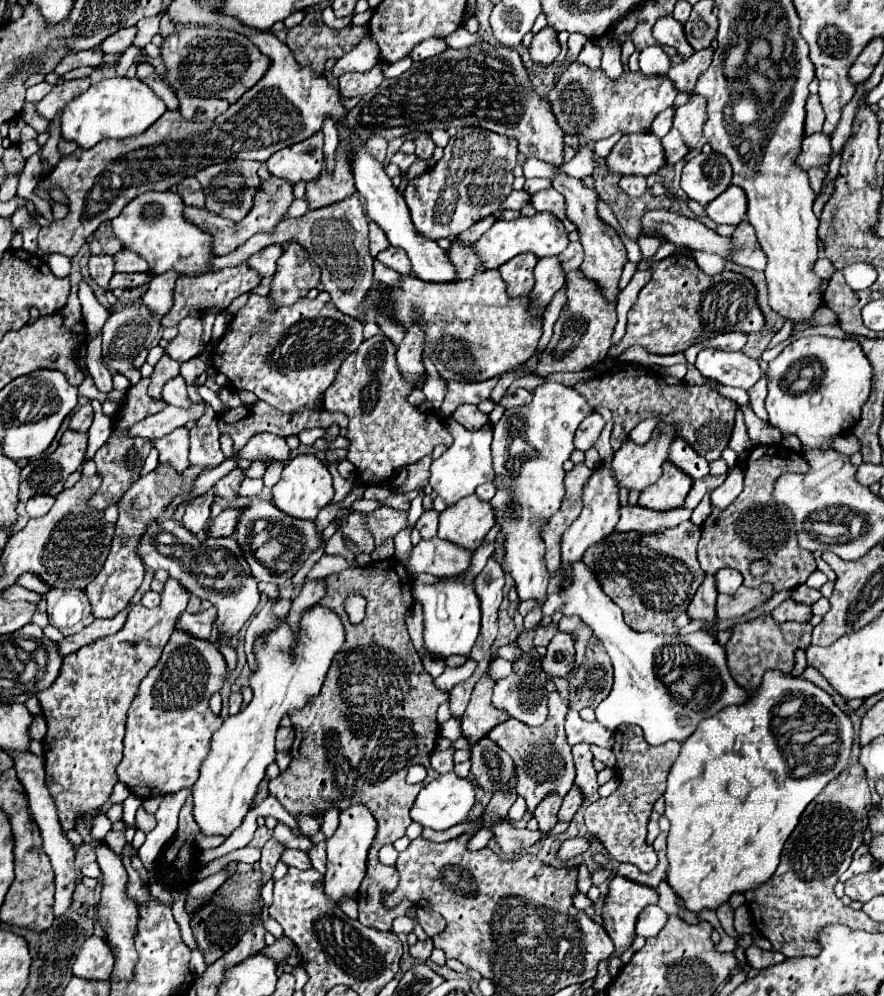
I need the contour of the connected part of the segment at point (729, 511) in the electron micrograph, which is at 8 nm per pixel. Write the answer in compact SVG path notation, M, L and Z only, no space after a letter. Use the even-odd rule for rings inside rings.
M757 446L749 452L745 460L745 488L735 498L735 502L725 508L709 514L709 518L701 526L701 540L699 540L699 560L705 566L705 562L711 562L709 572L715 574L721 568L735 568L745 576L745 586L759 586L765 580L771 580L775 586L775 592L785 588L795 588L803 584L815 570L815 558L809 550L803 550L797 544L797 538L793 534L793 520L789 510L785 510L781 504L775 504L771 498L773 482L783 472L807 472L809 464L799 452L789 450L785 446ZM767 558L771 562L769 572L763 578L753 578L749 572L749 562Z

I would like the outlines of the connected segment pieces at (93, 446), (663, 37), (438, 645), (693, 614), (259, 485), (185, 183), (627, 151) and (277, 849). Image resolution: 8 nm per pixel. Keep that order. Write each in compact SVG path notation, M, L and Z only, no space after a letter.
M92 400L91 405L95 410L95 414L93 423L88 432L88 446L85 460L94 458L95 452L105 444L111 435L115 422L113 416L103 414L99 401Z
M671 14L661 16L655 26L653 26L653 36L655 40L659 40L661 44L669 44L675 46L683 56L691 56L693 48L689 46L685 34L683 34L683 24L677 22Z
M449 582L449 584L417 584L413 586L413 598L423 604L425 616L425 646L431 654L439 658L447 658L451 654L469 654L477 636L479 636L479 598L473 592L471 584Z
M711 574L705 576L703 584L699 586L695 598L691 600L687 614L691 620L703 620L703 622L715 622L715 602L717 602L717 588L715 588L715 578Z
M245 478L239 490L239 496L257 496L263 490L263 480L253 480L253 478Z
M187 176L187 178L181 180L179 194L181 194L181 198L183 198L183 202L187 206L203 206L205 204L205 196L203 196L201 184L197 182L195 176Z
M627 134L613 146L611 154L605 158L605 164L619 176L649 176L665 164L665 152L661 140L653 134Z
M271 838L271 840L263 846L263 850L261 850L261 872L263 872L263 880L261 880L259 890L263 890L263 886L273 878L275 866L277 866L279 856L281 856L281 850L285 850L285 846L281 846L275 838Z

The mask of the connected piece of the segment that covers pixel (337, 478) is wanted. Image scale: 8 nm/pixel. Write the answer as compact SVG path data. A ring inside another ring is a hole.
M337 462L331 463L328 466L329 472L333 477L334 497L331 502L340 502L347 496L353 488L353 482L343 479L337 471Z

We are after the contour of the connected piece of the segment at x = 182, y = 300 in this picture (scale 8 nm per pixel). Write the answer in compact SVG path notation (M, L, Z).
M239 264L233 268L221 268L217 272L203 274L201 278L179 278L175 286L175 304L173 310L165 316L165 322L161 324L163 328L167 326L177 326L185 316L207 316L207 314L219 314L223 312L237 296L253 290L259 286L261 276L255 270L249 270L249 266Z

